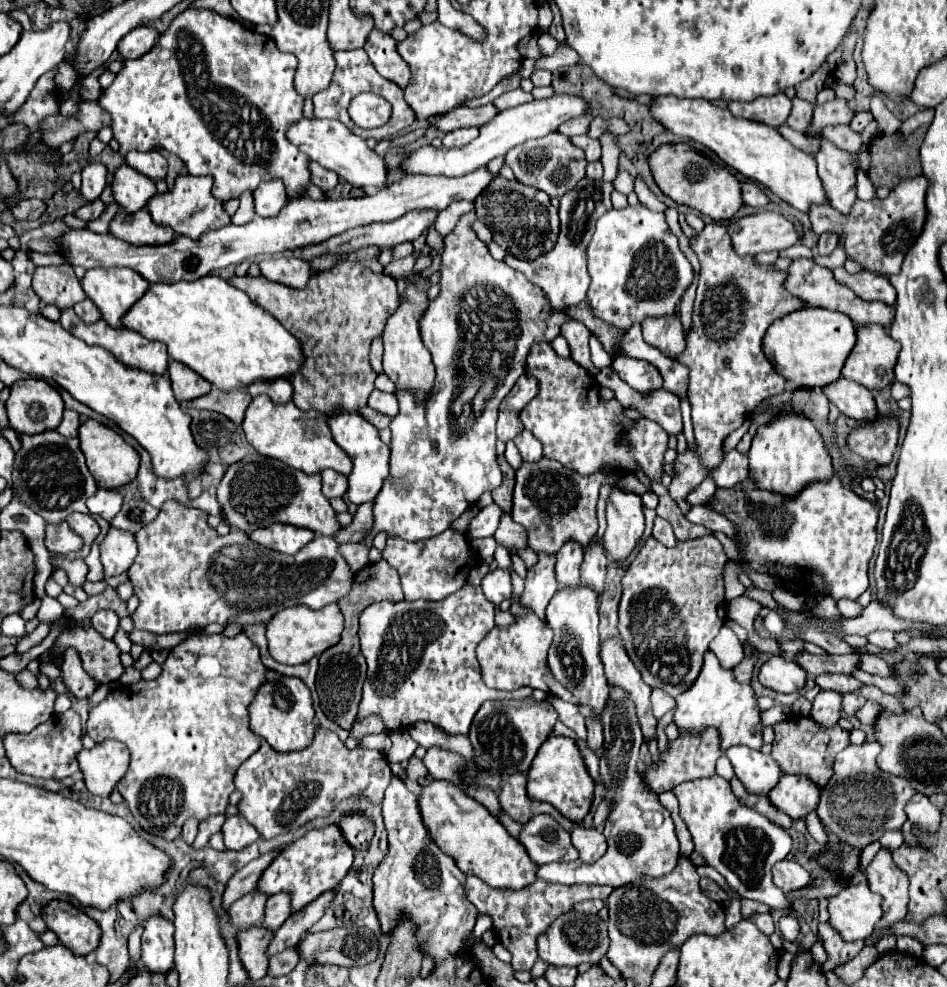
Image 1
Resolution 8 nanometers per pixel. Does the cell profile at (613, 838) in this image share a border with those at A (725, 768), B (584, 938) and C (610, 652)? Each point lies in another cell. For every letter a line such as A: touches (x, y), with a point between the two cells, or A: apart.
A: apart
B: apart
C: touches (634, 705)

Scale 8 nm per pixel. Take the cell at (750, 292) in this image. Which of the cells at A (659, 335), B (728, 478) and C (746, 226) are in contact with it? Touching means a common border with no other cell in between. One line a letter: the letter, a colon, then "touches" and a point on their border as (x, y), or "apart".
A: touches (683, 349)
B: touches (718, 466)
C: touches (732, 243)

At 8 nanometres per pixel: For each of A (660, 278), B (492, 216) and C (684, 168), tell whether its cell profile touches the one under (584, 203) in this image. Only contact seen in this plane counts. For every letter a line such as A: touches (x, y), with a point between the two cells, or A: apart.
A: touches (586, 251)
B: touches (546, 252)
C: apart

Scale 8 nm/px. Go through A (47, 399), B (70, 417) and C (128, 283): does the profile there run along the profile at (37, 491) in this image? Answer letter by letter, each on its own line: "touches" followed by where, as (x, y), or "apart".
A: touches (37, 433)
B: touches (65, 435)
C: apart

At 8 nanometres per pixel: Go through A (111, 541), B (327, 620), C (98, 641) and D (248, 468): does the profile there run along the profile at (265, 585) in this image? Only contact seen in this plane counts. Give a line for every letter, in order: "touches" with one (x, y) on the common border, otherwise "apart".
A: touches (137, 552)
B: touches (301, 606)
C: apart
D: touches (241, 530)

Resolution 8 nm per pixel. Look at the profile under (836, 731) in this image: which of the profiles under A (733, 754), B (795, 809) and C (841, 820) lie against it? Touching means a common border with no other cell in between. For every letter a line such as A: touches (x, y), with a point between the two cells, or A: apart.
A: touches (777, 762)
B: touches (804, 775)
C: touches (833, 765)

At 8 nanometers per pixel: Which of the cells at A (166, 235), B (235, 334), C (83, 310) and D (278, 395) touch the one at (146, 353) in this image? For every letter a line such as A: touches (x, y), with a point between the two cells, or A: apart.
A: apart
B: touches (149, 339)
C: touches (82, 318)
D: apart

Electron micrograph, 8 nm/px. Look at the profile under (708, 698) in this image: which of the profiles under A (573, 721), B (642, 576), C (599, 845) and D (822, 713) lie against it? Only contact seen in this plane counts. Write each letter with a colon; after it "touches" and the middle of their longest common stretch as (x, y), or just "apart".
A: apart
B: touches (697, 677)
C: apart
D: apart

